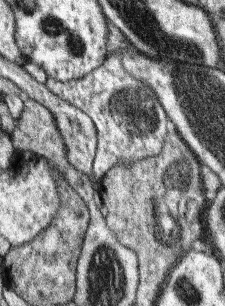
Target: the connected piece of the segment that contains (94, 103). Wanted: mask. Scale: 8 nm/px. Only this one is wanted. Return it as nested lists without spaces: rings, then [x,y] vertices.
[[[110,55],[100,67],[84,78],[58,81],[48,78],[46,85],[58,97],[81,109],[90,116],[96,126],[98,143],[93,159],[93,175],[101,179],[116,164],[157,156],[166,143],[170,119],[154,90],[142,80],[135,78],[120,63],[116,55]]]

